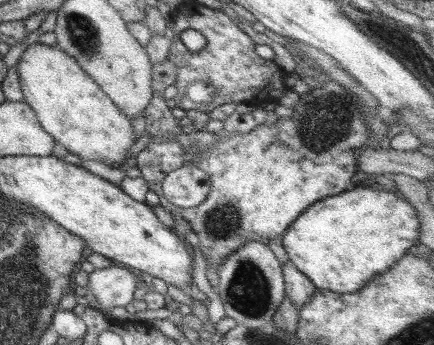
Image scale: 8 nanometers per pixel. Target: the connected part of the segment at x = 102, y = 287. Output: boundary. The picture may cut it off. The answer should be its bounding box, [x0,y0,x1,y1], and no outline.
[88,265,140,317]

